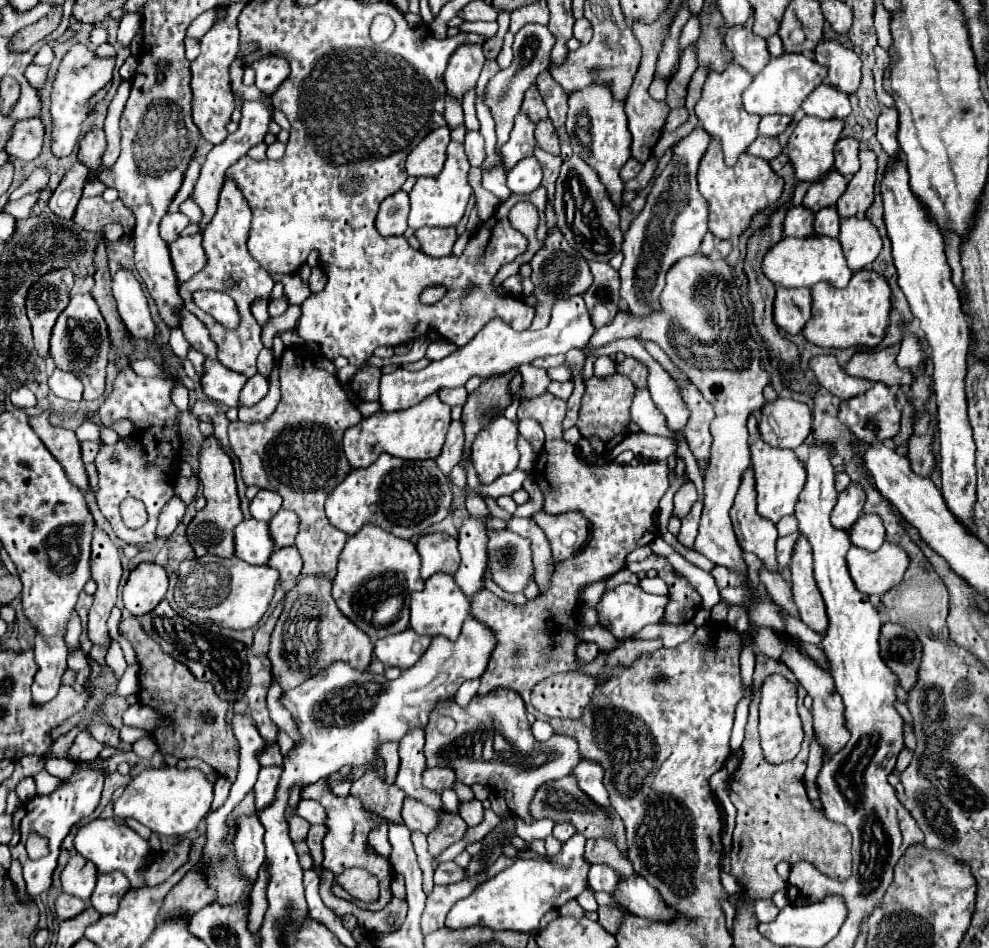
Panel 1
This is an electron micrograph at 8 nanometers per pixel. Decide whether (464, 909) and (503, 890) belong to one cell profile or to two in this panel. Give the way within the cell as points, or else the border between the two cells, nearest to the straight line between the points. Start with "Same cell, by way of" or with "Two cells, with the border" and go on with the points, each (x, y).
Same cell, by way of (471, 913)

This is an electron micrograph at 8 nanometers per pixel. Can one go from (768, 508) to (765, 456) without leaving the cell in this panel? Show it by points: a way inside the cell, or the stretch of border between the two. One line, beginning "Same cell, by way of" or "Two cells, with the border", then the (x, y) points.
Same cell, by way of (769, 504)

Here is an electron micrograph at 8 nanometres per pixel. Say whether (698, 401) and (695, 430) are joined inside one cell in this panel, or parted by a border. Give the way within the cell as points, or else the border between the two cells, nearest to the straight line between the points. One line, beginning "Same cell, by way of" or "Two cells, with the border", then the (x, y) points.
Same cell, by way of (697, 413)

